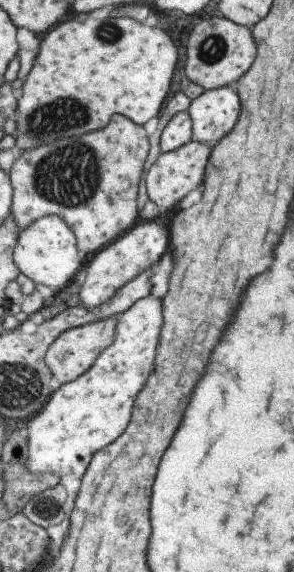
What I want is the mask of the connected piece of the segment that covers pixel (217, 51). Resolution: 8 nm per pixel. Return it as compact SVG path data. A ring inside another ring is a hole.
M204 18L198 22L186 38L186 62L184 72L190 82L206 90L230 86L234 80L240 80L244 72L252 66L256 58L256 42L248 26L238 26L228 18Z

